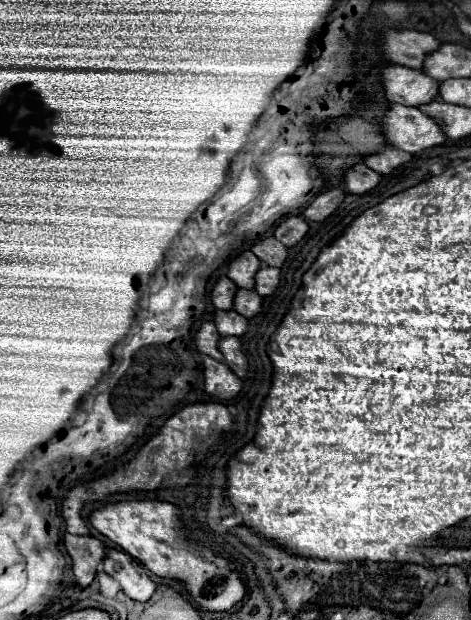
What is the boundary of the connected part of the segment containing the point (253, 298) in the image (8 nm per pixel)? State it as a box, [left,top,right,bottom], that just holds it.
[234,289,262,317]

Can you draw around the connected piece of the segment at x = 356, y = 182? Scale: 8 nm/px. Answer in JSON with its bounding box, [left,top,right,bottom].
[344,163,380,195]

